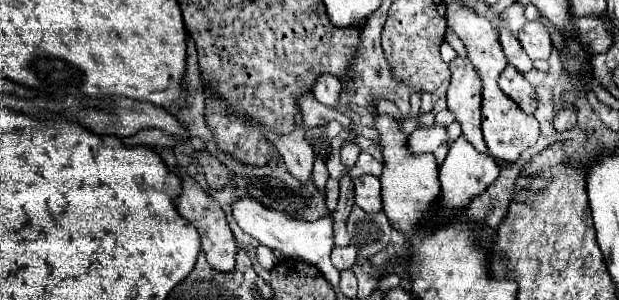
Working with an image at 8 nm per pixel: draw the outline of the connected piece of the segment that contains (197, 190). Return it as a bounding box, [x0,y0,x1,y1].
[175,177,239,273]

